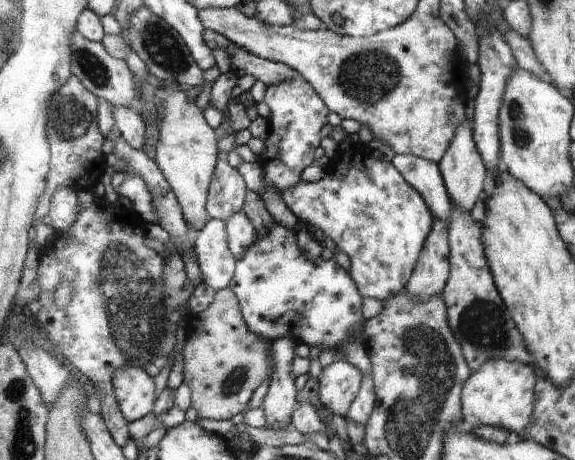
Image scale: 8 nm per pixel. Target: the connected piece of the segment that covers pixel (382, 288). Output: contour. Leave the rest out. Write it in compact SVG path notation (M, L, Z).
M361 141L352 142L352 144L348 146L348 150L342 151L338 147L336 155L331 159L329 164L325 165L325 174L322 180L311 184L301 182L297 185L294 191L290 189L281 191L281 198L287 205L287 208L293 213L293 216L297 219L300 227L305 227L308 231L311 231L311 233L315 233L320 239L330 238L330 240L336 244L337 251L346 254L346 257L351 263L351 272L349 275L351 276L351 279L354 280L355 286L359 288L360 295L363 299L369 297L383 302L385 299L406 292L410 276L412 275L414 266L416 265L420 252L422 251L424 240L430 233L431 225L434 221L434 214L432 214L432 211L427 206L426 200L423 199L423 196L403 178L403 175L400 174L391 162L383 162L382 160L378 160L378 158L374 158L371 148L366 144L362 144Z

